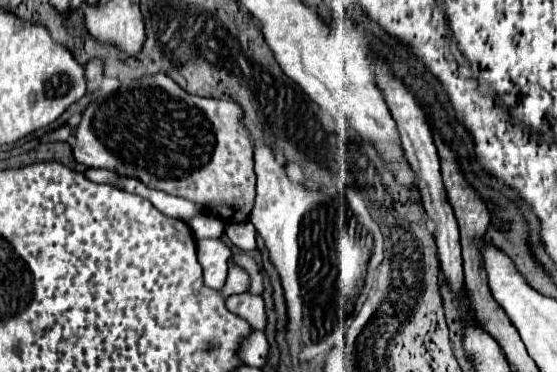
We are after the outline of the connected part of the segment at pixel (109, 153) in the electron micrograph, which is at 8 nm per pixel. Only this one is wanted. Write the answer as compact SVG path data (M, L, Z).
M158 73L126 83L104 99L90 101L76 129L72 151L76 161L86 163L86 167L108 169L116 175L140 179L148 187L184 197L212 215L222 215L222 211L230 209L236 213L234 223L244 223L254 207L256 175L254 147L252 139L244 133L242 117L244 111L238 103L188 95L170 77Z

